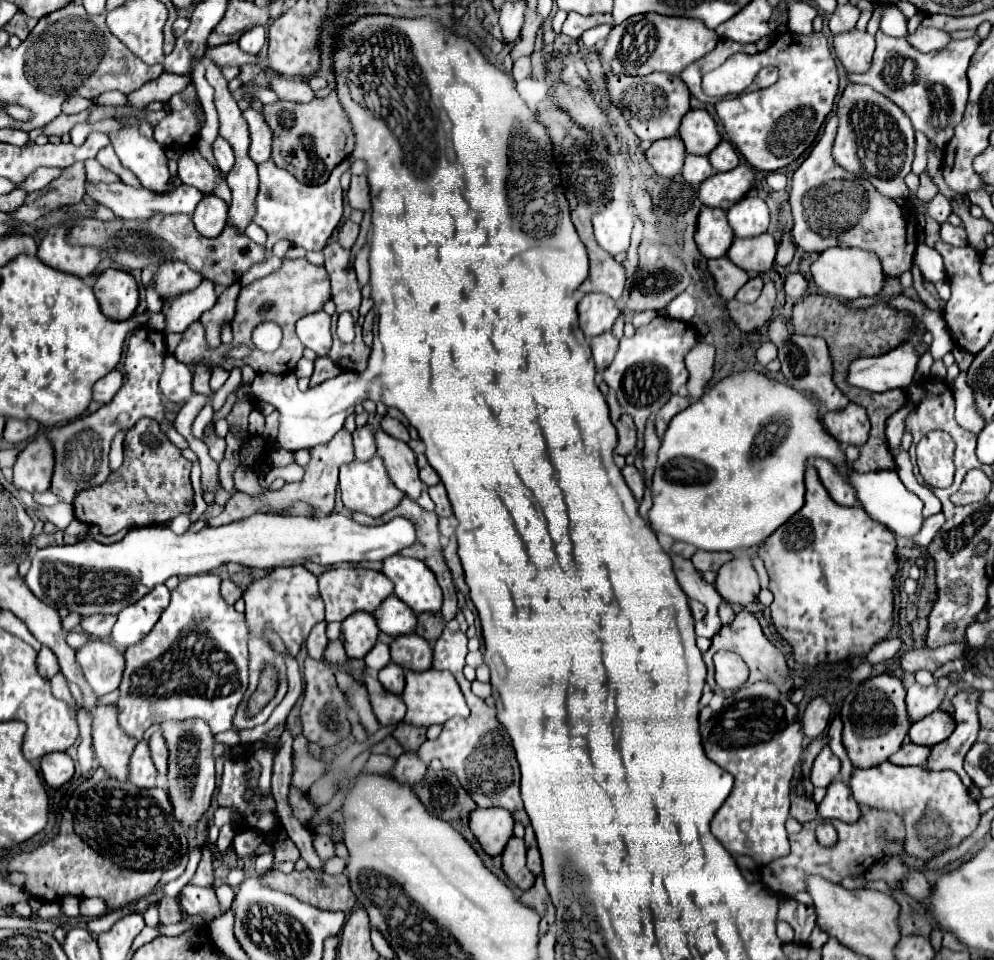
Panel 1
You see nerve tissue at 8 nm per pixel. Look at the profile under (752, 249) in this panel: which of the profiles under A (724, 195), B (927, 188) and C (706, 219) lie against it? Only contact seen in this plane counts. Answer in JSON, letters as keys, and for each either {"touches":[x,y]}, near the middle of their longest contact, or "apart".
{"A":"apart","B":"apart","C":{"touches":[729,246]}}

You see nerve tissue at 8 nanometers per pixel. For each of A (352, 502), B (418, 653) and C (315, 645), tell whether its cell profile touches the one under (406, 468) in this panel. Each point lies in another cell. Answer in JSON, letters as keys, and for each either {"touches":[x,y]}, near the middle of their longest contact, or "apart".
{"A":{"touches":[389,476]},"B":"apart","C":"apart"}

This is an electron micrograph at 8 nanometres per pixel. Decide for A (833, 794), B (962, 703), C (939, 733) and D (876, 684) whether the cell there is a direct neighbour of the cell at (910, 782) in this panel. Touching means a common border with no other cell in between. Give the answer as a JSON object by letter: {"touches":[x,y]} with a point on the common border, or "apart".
{"A":{"touches":[853,796]},"B":{"touches":[949,769]},"C":"apart","D":{"touches":[871,767]}}

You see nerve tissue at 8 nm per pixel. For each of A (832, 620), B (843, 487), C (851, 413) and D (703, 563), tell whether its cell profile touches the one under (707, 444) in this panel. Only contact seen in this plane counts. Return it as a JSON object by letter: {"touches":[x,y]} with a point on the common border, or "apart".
{"A":{"touches":[794,513]},"B":{"touches":[838,472]},"C":{"touches":[831,434]},"D":{"touches":[716,551]}}

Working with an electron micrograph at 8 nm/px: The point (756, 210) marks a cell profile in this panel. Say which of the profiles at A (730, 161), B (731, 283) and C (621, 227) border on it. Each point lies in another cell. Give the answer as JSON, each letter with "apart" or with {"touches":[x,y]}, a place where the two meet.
{"A":"apart","B":"apart","C":"apart"}

